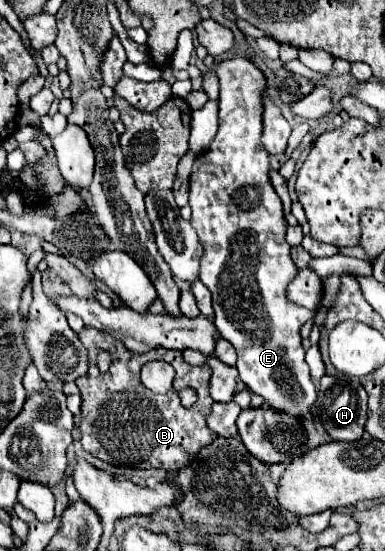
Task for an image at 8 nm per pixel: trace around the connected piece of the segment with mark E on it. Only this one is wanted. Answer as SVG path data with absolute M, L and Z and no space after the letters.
M239 56L217 64L215 74L221 84L219 130L211 140L207 152L195 158L189 176L189 206L193 210L191 226L195 228L203 246L199 280L213 294L213 322L219 334L237 350L239 378L249 386L249 390L261 394L271 408L301 418L305 412L311 410L317 398L299 334L301 326L313 316L313 312L295 306L285 298L285 288L293 280L297 268L291 262L289 246L285 242L287 222L283 218L283 206L269 178L269 154L261 144L265 76L253 62Z

